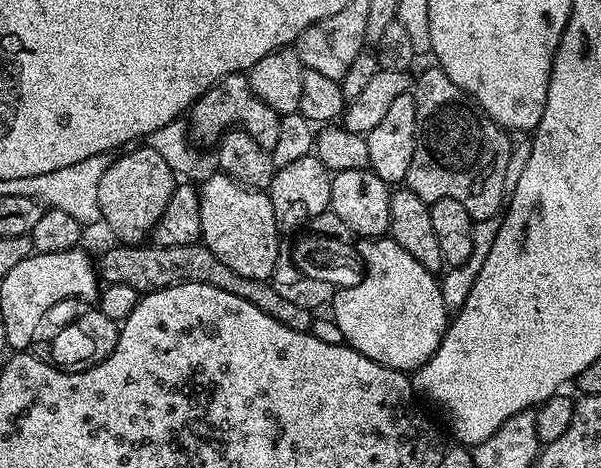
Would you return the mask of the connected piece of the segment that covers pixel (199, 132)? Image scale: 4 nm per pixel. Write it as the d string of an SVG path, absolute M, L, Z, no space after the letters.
M242 73L226 75L216 85L205 88L188 112L188 126L193 142L198 145L217 144L225 131L241 129L269 152L280 137L280 116L276 113L276 109L264 105L260 97L250 92L249 78Z

